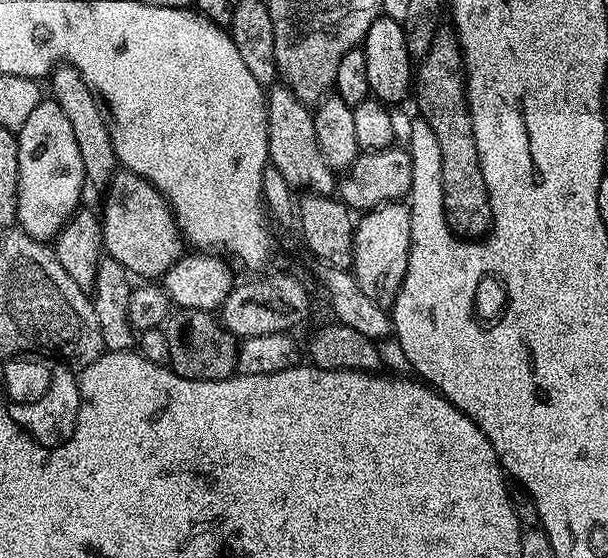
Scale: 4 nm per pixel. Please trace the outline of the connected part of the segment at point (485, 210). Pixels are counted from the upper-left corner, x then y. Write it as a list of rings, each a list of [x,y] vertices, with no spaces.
[[[440,27],[436,32],[429,50],[418,61],[413,72],[413,100],[419,107],[425,123],[431,127],[433,143],[439,147],[439,169],[441,170],[441,190],[443,191],[443,209],[451,231],[460,238],[472,242],[484,237],[491,230],[493,213],[491,199],[481,174],[481,162],[477,158],[477,142],[473,138],[471,111],[467,105],[467,77],[463,70],[463,52],[459,48],[459,38],[450,27]]]

